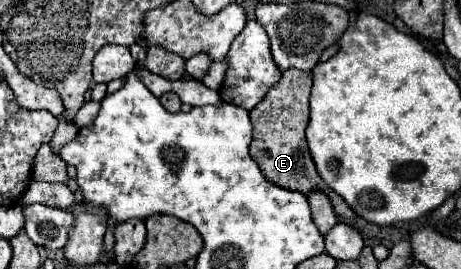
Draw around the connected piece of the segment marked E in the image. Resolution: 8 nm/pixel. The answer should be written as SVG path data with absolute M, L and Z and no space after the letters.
M287 70L283 72L281 80L267 92L265 100L259 102L251 110L251 122L253 122L253 142L251 142L251 158L261 168L263 176L277 184L279 188L289 188L301 194L309 192L323 192L329 196L335 212L341 218L353 218L355 212L347 206L347 202L335 194L327 184L321 180L321 176L315 170L313 158L307 148L305 140L305 128L309 124L309 90L313 84L313 74L305 70Z

